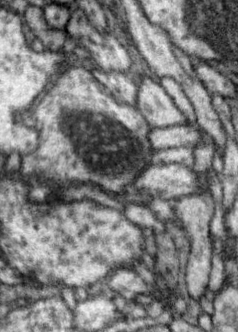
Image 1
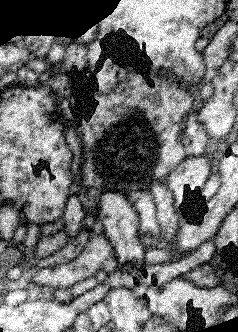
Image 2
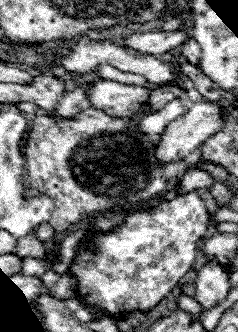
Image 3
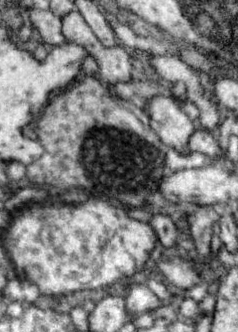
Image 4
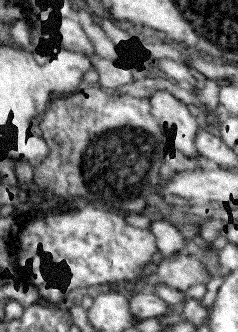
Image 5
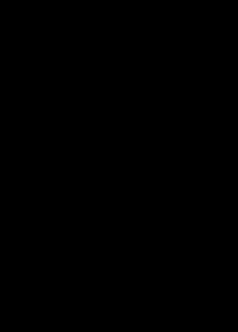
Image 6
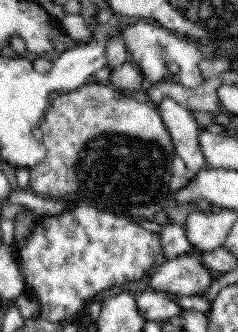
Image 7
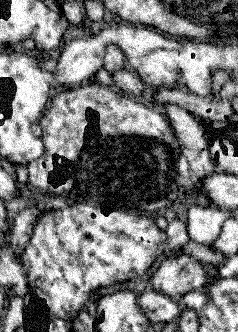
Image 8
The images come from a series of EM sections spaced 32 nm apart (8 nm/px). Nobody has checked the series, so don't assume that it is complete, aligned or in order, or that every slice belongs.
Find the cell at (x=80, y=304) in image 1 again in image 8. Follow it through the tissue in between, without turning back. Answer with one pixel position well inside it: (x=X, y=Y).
(x=121, y=322)

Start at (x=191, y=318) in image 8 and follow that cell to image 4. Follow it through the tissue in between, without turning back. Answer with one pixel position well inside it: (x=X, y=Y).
(x=191, y=311)

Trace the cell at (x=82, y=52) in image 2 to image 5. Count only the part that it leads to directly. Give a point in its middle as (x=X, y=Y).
(x=7, y=166)

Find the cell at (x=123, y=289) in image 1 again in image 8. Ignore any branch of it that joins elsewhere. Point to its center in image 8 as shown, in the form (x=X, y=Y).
(x=163, y=310)

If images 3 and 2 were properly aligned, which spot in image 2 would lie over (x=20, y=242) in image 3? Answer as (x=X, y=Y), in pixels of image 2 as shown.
(x=81, y=52)

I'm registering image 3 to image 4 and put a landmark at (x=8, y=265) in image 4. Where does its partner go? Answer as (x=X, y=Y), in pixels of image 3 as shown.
(x=105, y=316)

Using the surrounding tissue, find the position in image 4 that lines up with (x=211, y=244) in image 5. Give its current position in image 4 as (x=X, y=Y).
(x=205, y=243)

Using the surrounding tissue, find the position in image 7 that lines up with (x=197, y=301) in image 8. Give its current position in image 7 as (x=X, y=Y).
(x=205, y=306)

